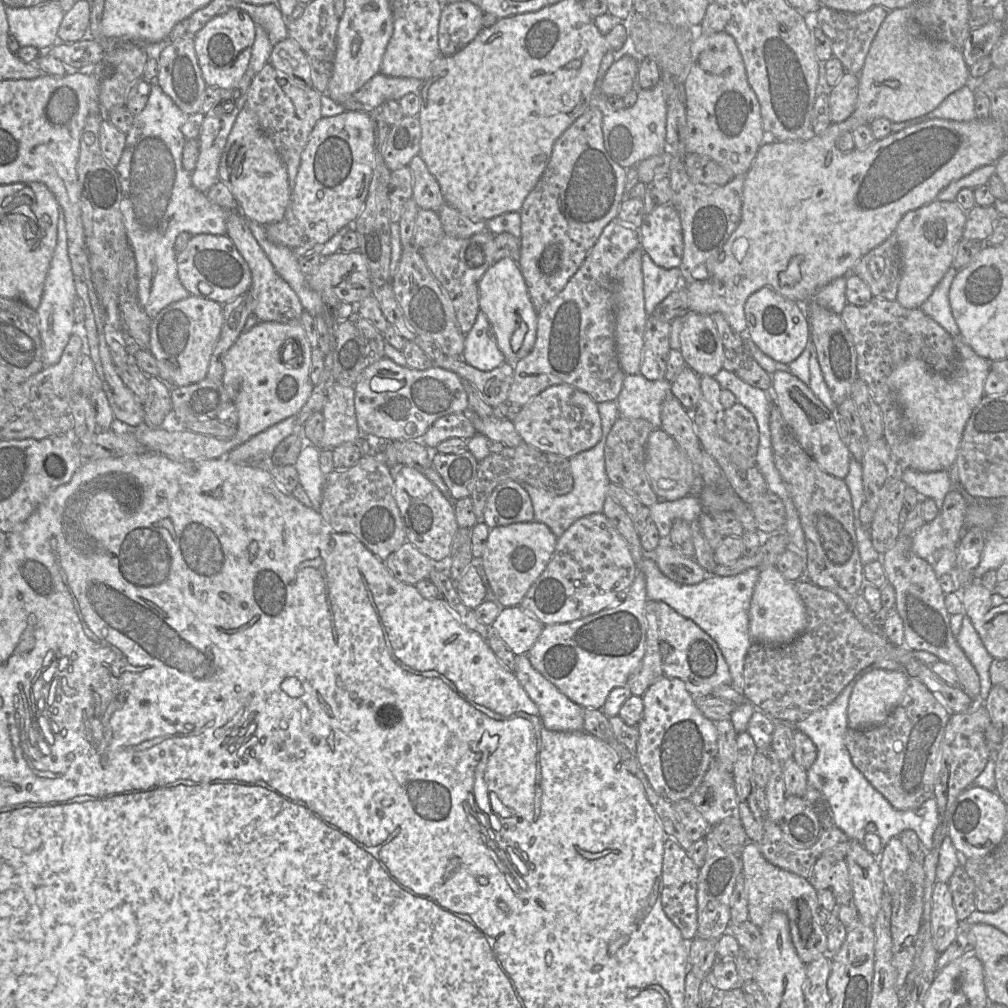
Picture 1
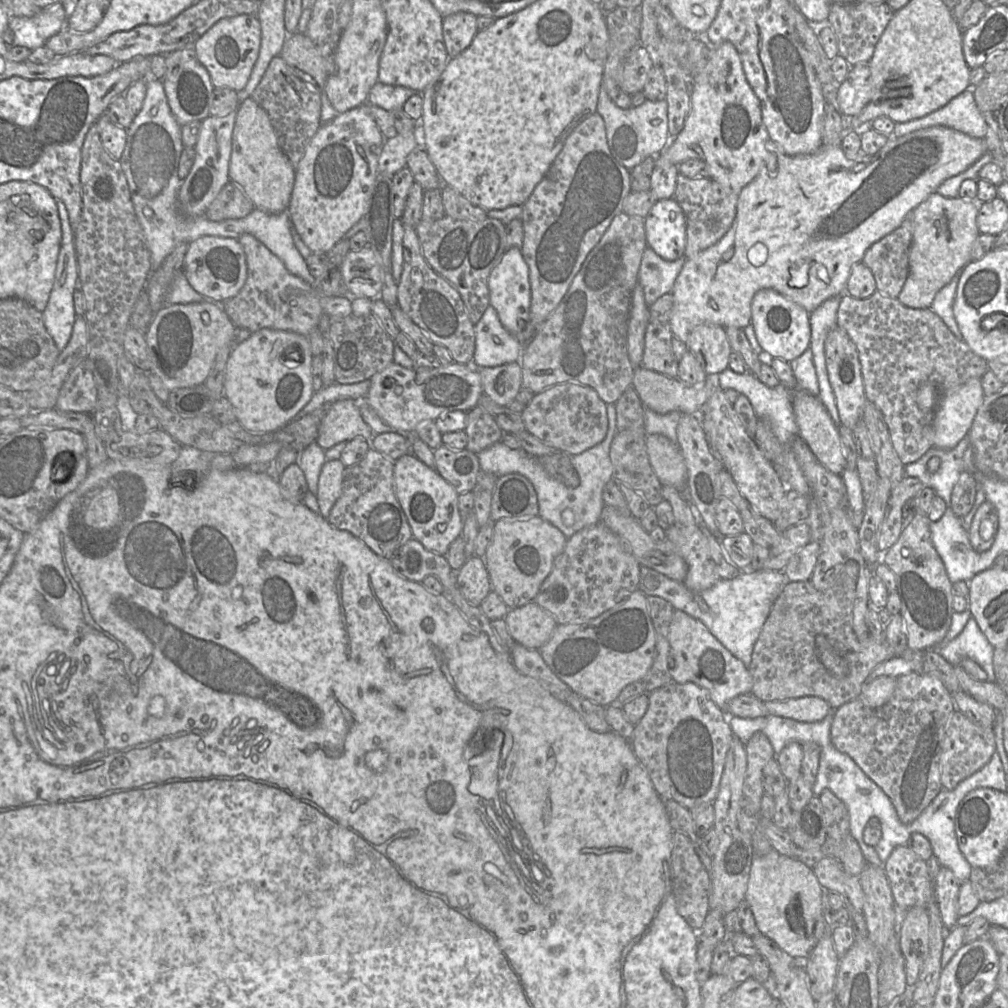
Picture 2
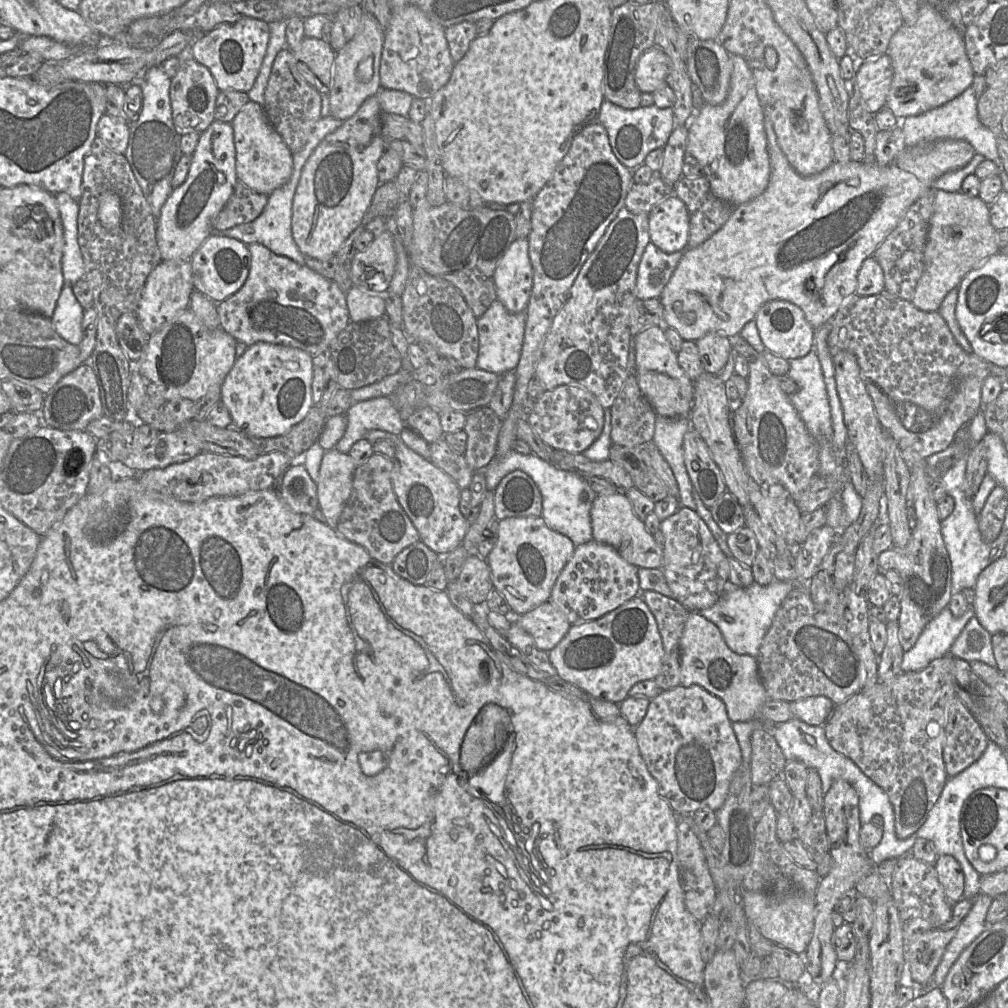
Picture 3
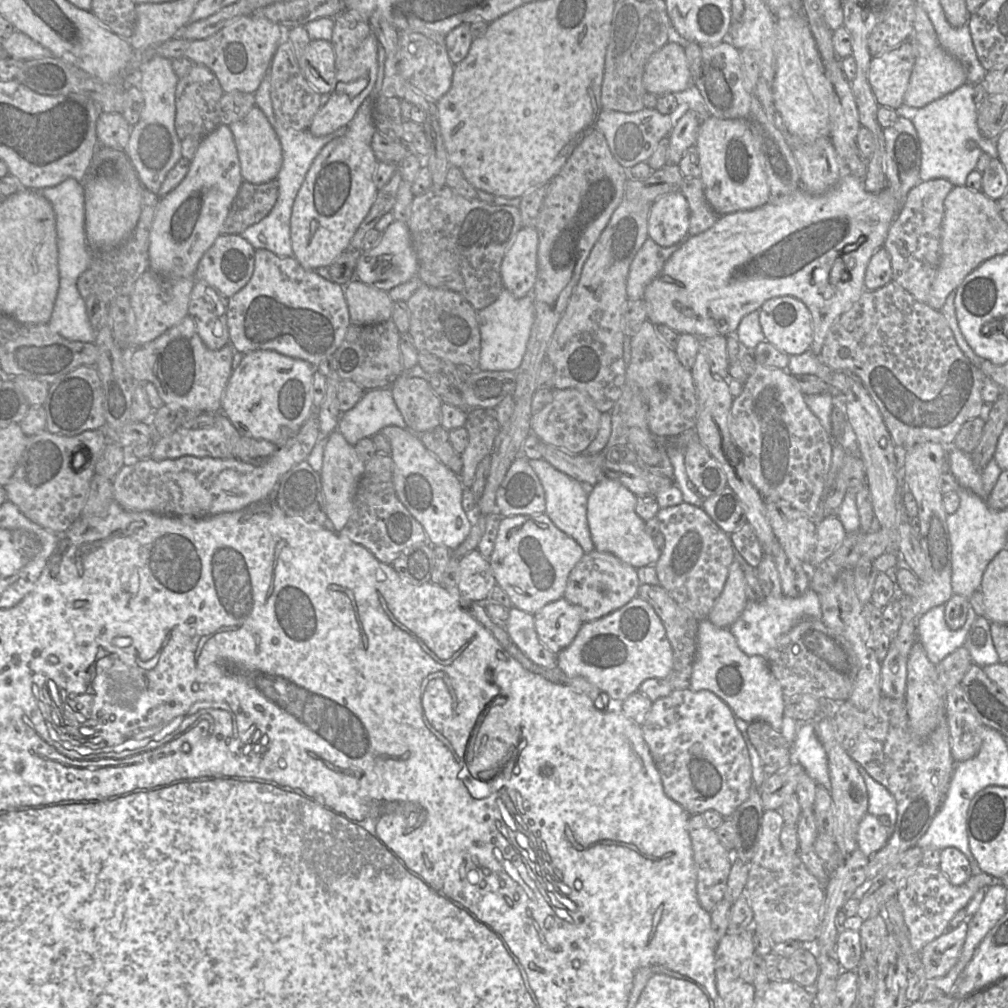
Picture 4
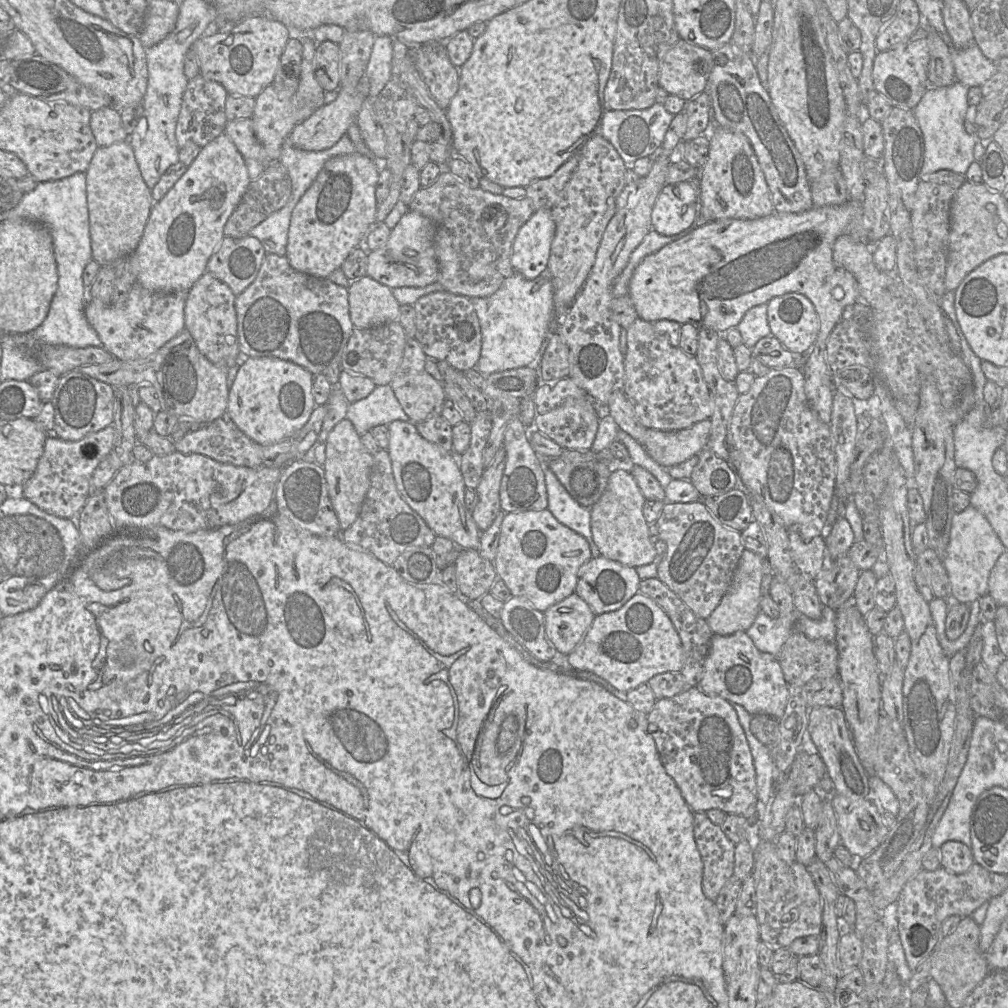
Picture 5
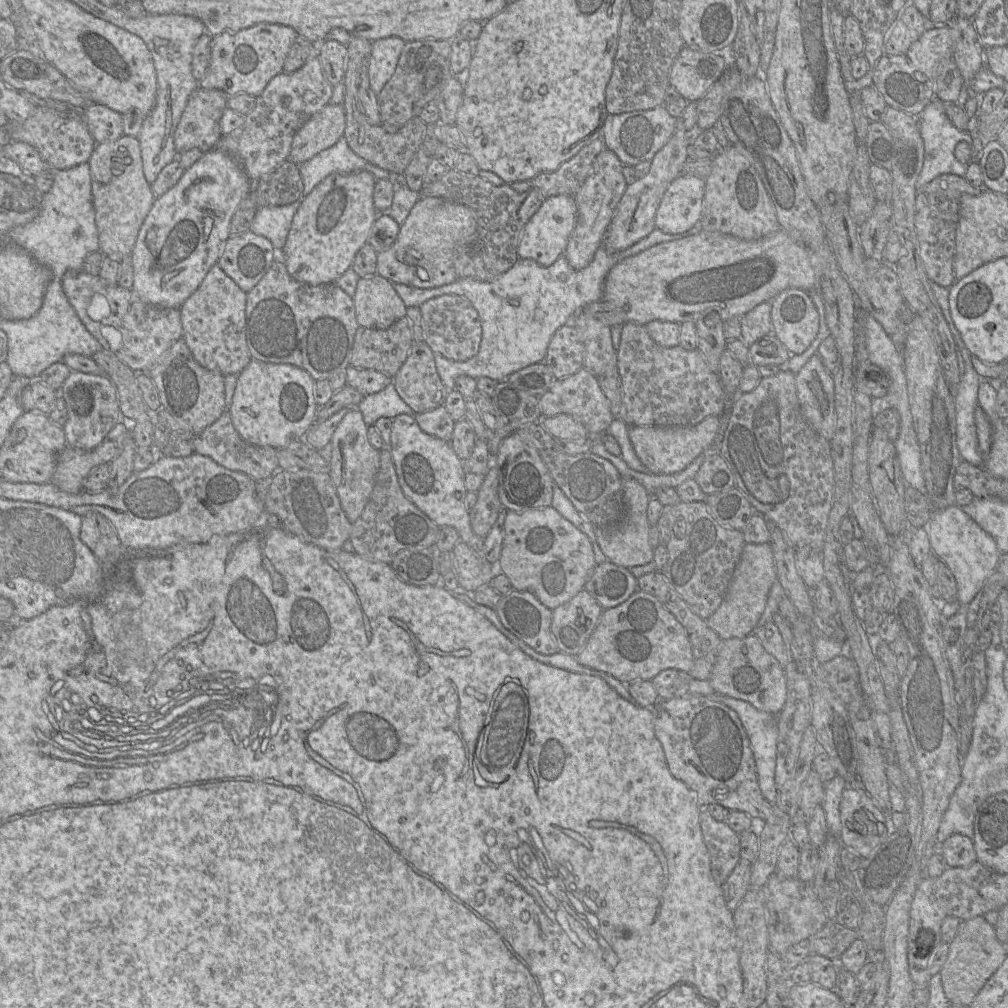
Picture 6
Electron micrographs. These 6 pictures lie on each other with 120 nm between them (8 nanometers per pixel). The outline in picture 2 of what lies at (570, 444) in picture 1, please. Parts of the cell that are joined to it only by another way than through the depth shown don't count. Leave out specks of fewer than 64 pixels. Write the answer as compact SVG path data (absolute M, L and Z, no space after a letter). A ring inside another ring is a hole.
M563 383L535 394L521 416L527 432L557 451L574 456L605 439L608 429L606 405L592 388Z

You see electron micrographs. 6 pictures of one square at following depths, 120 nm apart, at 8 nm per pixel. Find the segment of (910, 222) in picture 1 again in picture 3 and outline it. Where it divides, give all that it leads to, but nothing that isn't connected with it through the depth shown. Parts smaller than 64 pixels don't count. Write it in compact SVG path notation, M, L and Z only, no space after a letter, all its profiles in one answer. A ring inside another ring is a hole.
M935 191L933 215L924 251L924 271L911 302L918 309L925 312L939 310L946 295L952 289L957 288L968 273L999 252L997 231L990 221L990 205L985 203L979 196L969 197L961 191Z

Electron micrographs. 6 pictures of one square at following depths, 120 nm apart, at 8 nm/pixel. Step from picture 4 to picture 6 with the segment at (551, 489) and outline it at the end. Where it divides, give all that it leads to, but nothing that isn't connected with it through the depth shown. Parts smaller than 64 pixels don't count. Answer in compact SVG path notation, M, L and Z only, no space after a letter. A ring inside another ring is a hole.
M556 484L553 488L551 506L589 538L597 565L608 561L598 545L595 526L574 507L572 502Z

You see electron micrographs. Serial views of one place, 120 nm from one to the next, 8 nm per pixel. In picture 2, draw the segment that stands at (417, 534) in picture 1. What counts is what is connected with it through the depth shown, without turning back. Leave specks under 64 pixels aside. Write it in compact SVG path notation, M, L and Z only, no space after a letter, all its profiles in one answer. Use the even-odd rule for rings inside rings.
M413 454L394 461L394 492L412 530L413 538L427 550L444 556L461 535L463 520L458 509L458 496L453 486Z

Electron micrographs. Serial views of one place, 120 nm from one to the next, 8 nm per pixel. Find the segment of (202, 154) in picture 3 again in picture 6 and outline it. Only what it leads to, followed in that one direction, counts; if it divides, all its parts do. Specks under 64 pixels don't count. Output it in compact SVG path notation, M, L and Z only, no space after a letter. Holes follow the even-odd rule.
M217 148L205 152L172 188L155 198L130 254L132 290L151 305L180 308L217 263L230 237L234 212L250 190L251 180L233 156ZM205 217L213 220L208 237L204 234Z

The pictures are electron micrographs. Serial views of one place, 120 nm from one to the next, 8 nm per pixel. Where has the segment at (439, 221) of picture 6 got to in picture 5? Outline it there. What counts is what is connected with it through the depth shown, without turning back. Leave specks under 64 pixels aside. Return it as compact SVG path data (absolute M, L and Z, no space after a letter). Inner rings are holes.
M409 210L391 230L388 241L368 252L367 275L391 289L425 287L437 281L439 264L435 252L435 224L422 214Z

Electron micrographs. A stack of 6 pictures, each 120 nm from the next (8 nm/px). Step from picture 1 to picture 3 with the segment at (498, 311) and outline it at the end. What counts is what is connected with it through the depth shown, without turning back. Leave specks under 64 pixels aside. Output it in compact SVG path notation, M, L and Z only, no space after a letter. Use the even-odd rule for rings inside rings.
M527 238L512 242L499 261L493 278L497 300L511 313L525 312L533 282Z

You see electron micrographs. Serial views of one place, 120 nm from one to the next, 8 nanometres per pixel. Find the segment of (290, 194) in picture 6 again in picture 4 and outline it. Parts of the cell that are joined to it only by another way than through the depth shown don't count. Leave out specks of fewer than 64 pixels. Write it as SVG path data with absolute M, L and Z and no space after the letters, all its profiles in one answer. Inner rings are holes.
M277 178L262 184L252 184L243 181L221 227L220 234L241 234L246 228L265 218L274 207L277 198Z

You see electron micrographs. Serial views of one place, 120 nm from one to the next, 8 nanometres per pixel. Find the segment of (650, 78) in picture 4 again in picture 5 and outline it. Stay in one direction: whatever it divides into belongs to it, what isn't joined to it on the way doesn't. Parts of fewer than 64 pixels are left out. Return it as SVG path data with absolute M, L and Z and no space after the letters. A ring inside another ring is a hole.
M679 39L661 62L659 87L669 95L691 100L705 91L713 67L712 51Z

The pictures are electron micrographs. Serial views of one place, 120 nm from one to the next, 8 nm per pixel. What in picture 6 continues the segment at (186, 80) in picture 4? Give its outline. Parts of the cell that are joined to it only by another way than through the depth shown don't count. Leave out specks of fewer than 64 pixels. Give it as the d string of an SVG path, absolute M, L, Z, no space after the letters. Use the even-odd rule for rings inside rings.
M200 86L191 94L175 132L178 155L193 148L203 153L216 148L222 137L220 121L228 98L221 90Z

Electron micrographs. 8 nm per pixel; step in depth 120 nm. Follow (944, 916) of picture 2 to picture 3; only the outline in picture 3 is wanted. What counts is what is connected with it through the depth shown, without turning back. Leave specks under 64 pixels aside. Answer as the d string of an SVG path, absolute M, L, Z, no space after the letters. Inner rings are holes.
M951 855L939 856L934 864L948 903L954 906L964 897L965 876L960 863Z

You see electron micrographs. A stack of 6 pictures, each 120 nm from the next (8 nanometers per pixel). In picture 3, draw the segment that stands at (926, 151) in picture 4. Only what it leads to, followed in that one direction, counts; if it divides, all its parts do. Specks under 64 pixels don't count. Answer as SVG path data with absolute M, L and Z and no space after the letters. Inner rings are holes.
M970 86L959 96L946 104L931 109L925 113L906 117L901 121L901 127L905 136L906 146L929 144L940 140L964 140L969 142L976 151L972 160L965 167L948 172L936 179L932 188L947 192L960 192L964 179L970 174L975 174L976 168L985 159L992 160L1001 167L1001 161L997 148L997 133L999 130L991 130L985 127L979 120L977 112L977 97L974 89Z

